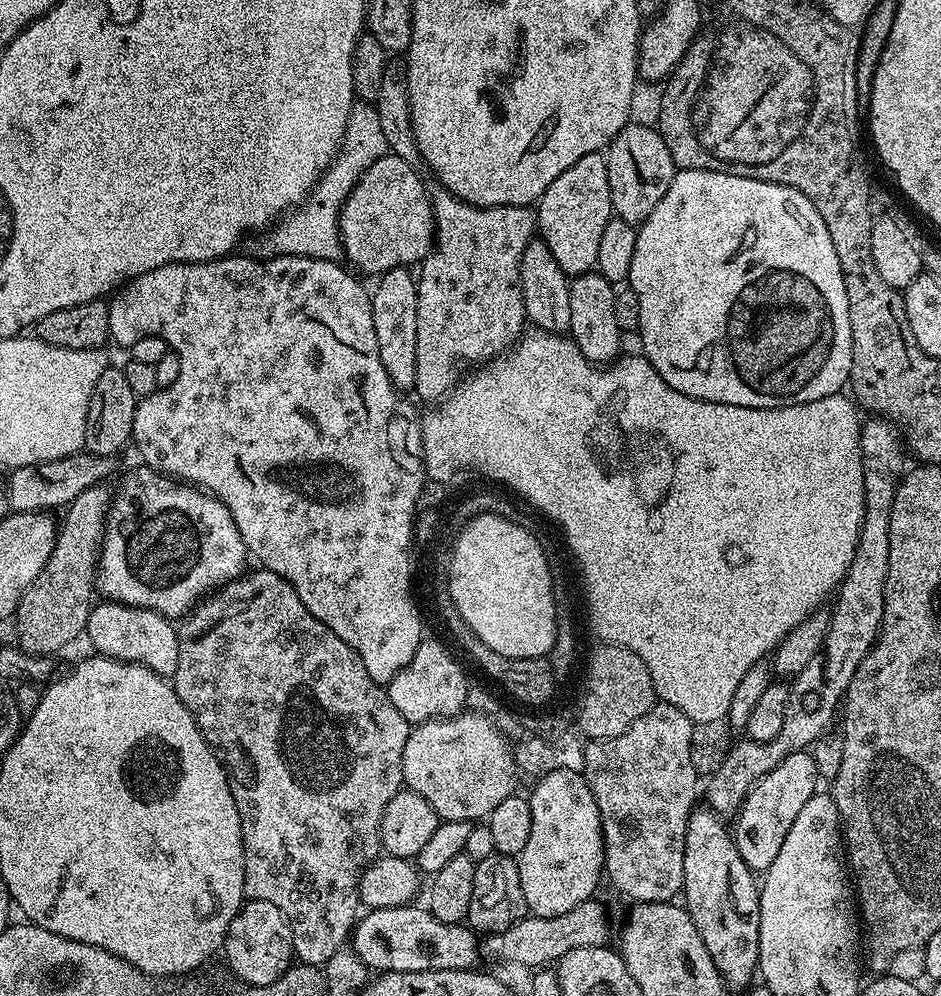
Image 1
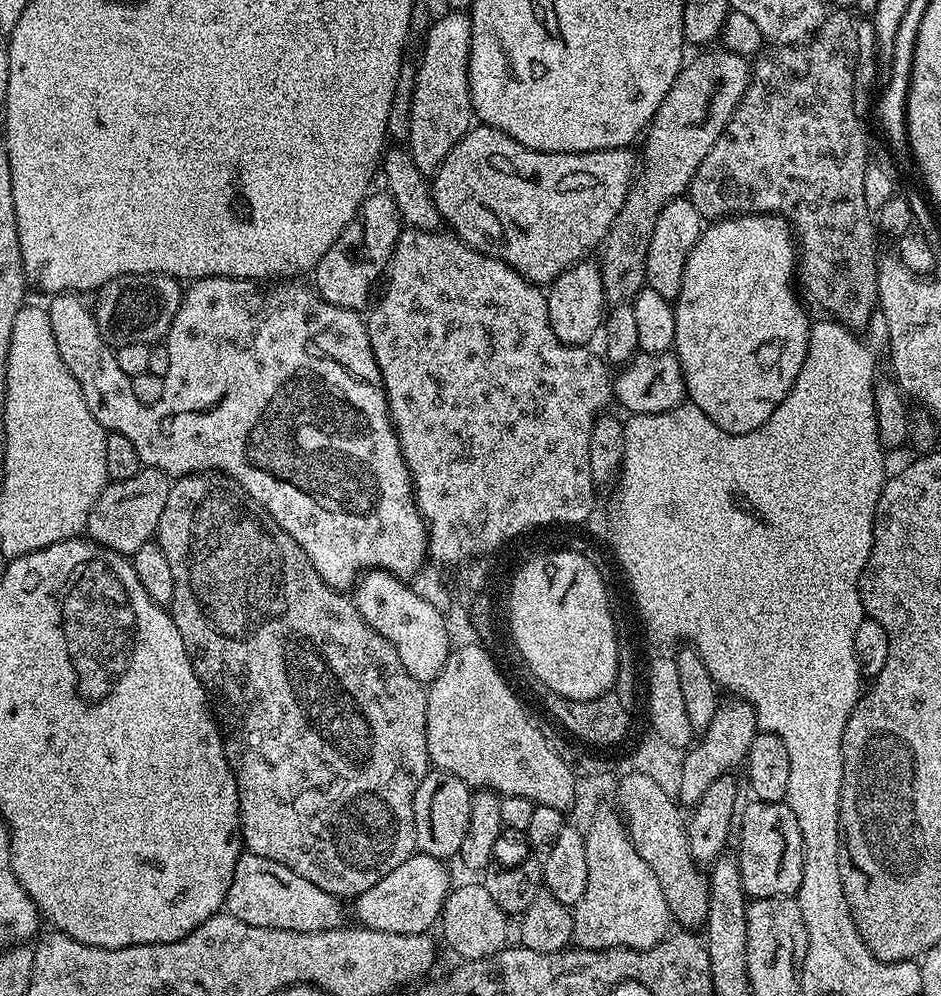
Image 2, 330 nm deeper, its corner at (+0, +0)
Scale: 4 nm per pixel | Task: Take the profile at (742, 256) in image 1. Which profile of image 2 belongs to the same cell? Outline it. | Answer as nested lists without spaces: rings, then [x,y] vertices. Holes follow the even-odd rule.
[[[745,214],[742,216],[730,216],[717,219],[715,222],[703,229],[700,240],[696,243],[694,250],[687,262],[684,271],[683,288],[676,296],[674,307],[676,310],[676,343],[674,351],[680,360],[680,365],[684,371],[684,386],[686,396],[691,403],[706,414],[706,418],[714,421],[722,430],[737,436],[753,432],[762,427],[768,421],[770,414],[786,398],[788,391],[794,386],[798,374],[802,370],[802,362],[808,353],[808,339],[812,333],[810,319],[804,313],[804,308],[800,305],[800,300],[796,297],[796,292],[792,289],[794,284],[794,273],[798,268],[798,244],[794,239],[794,229],[783,216],[773,216],[771,214]]]

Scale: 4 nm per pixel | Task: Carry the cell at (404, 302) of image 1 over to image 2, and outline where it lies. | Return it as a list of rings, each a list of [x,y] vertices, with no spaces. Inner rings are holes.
[[[450,10],[444,17],[432,20],[426,30],[428,38],[425,40],[424,53],[419,53],[418,63],[416,66],[416,81],[414,82],[414,106],[410,106],[410,134],[406,141],[408,152],[414,158],[414,162],[418,166],[418,170],[422,170],[425,174],[434,174],[442,166],[442,162],[446,158],[446,154],[450,154],[450,150],[454,150],[454,146],[466,133],[474,126],[474,113],[472,111],[472,94],[470,78],[468,77],[468,67],[470,66],[470,52],[472,50],[472,18],[467,11]]]

